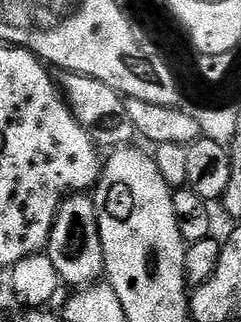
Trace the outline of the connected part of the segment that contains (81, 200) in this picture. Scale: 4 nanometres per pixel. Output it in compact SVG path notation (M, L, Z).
M74 193L60 202L60 210L54 219L46 254L57 268L60 280L65 286L87 287L97 284L105 276L98 211L95 200L88 193Z

